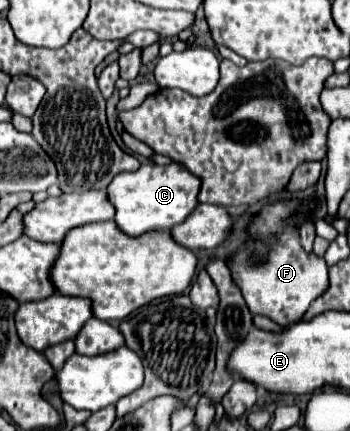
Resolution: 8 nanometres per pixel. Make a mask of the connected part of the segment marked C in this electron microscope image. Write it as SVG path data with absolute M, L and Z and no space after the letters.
M171 162L167 166L157 166L157 164L143 164L139 170L135 172L121 172L113 178L113 182L109 184L107 188L107 194L109 194L109 200L111 204L115 206L115 222L117 226L127 232L129 236L139 236L139 234L145 234L149 230L171 230L175 224L181 224L199 204L197 200L197 194L199 194L199 188L201 188L201 178L191 174L187 168Z

